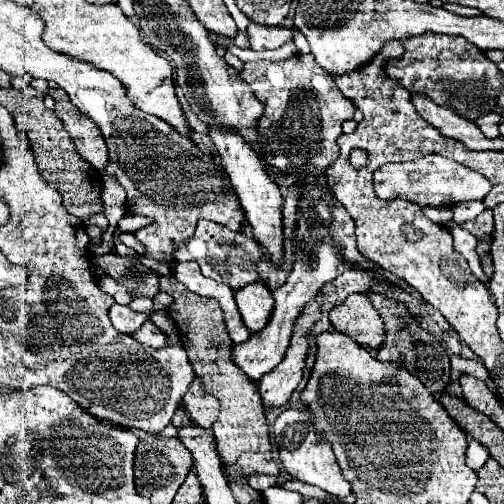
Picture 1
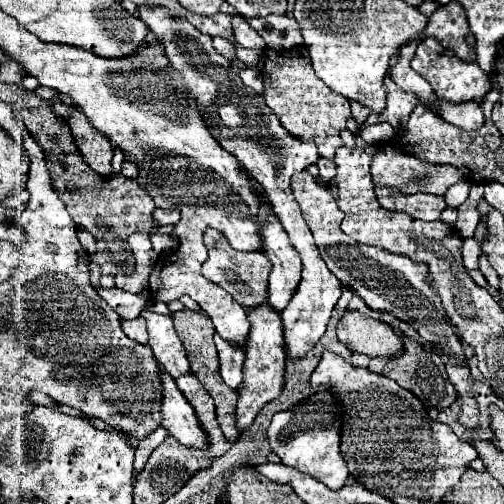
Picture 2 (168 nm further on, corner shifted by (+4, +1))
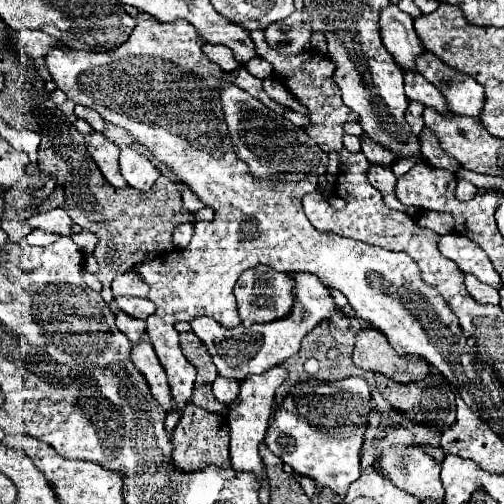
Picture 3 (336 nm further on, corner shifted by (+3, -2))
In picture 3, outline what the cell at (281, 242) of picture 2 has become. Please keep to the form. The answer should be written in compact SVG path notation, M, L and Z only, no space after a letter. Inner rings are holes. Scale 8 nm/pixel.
M298 271L298 273L292 273L292 279L294 279L294 289L292 289L294 305L292 305L290 313L282 319L262 323L262 325L254 323L252 327L244 327L244 329L238 329L238 327L224 329L212 317L196 317L190 321L192 331L208 347L212 361L216 363L216 369L220 375L230 375L232 379L242 381L248 375L268 371L270 367L274 367L274 365L282 363L284 359L292 357L294 353L298 353L302 337L324 319L332 321L342 331L348 329L348 319L342 315L340 309L332 307L332 297L328 295L326 287L322 285L322 281L316 275Z

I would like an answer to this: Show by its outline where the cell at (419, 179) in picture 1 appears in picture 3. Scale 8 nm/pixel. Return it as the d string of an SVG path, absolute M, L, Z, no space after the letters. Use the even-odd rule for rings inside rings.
M362 135L362 153L366 155L366 159L374 165L382 165L382 167L392 167L396 163L396 155L394 151L382 147L380 143L374 143L368 135Z

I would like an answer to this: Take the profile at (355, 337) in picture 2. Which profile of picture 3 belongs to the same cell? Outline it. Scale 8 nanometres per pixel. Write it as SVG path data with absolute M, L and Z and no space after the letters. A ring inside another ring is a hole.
M372 327L360 329L356 333L352 361L366 371L384 373L386 377L398 383L410 383L416 379L424 379L430 373L426 361L418 359L416 355L396 353L396 349L388 343L386 335Z

